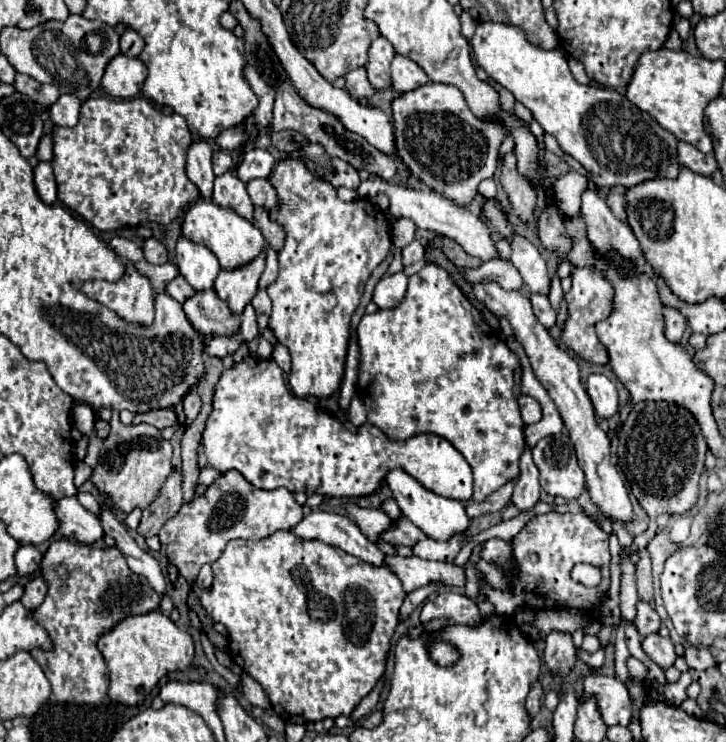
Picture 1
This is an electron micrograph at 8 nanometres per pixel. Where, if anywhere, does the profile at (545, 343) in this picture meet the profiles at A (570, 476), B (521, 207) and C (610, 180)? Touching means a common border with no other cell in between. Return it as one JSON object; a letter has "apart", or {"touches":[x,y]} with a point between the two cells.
{"A":{"touches":[576,457]},"B":"apart","C":"apart"}

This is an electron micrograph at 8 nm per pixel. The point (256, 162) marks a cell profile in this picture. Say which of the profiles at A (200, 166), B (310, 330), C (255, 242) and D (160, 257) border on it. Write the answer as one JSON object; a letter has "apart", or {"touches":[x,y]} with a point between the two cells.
{"A":"apart","B":{"touches":[273,170]},"C":"apart","D":"apart"}

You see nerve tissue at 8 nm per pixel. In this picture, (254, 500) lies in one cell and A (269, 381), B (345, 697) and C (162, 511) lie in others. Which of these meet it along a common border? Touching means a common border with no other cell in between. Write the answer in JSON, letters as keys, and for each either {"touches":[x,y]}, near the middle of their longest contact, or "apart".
{"A":{"touches":[251,483]},"B":{"touches":[250,539]},"C":{"touches":[169,519]}}

